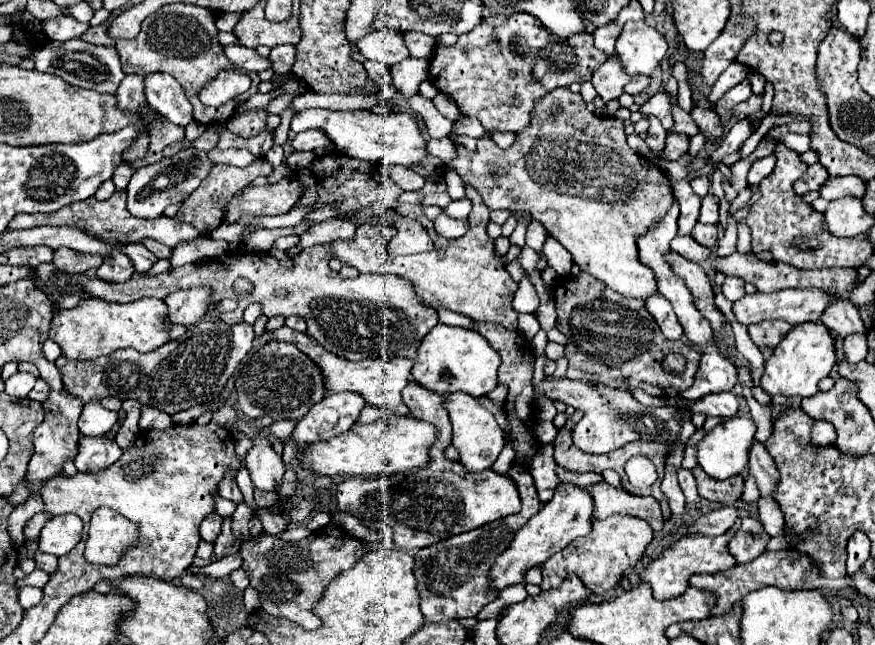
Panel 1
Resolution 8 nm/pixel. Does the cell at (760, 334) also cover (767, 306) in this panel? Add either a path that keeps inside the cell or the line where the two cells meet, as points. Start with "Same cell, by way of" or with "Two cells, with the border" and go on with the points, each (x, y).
Two cells, with the border (748, 327), (751, 324), (763, 320), (778, 319), (785, 320), (785, 322), (792, 324), (792, 326)

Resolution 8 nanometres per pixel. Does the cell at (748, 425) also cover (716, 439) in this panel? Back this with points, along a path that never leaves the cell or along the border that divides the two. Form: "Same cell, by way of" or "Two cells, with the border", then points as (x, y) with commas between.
Same cell, by way of (733, 442)

